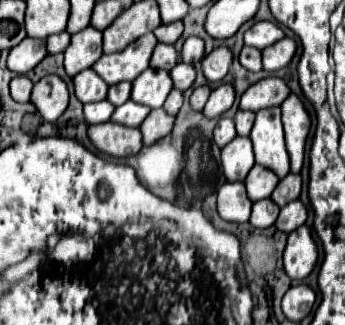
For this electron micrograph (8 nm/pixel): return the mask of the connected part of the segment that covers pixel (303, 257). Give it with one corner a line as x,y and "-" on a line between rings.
301,225
299,229
291,231
289,237
287,237
287,247
283,251
285,273
291,279
301,281
301,279
305,279
313,271
315,263
317,263
315,241
311,237
309,227

